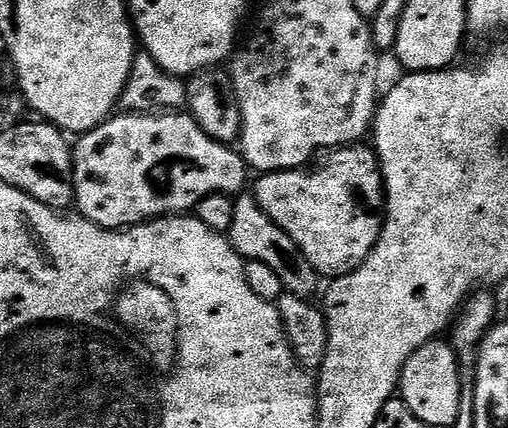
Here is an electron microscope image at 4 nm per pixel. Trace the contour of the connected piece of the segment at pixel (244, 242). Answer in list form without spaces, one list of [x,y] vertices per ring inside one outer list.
[[[244,193],[236,199],[234,205],[234,222],[231,223],[230,229],[226,232],[232,248],[247,261],[262,261],[262,265],[267,265],[269,269],[274,269],[278,277],[282,277],[282,285],[285,292],[297,295],[303,299],[312,299],[315,296],[316,286],[322,283],[321,276],[317,275],[316,270],[306,261],[306,257],[294,245],[291,237],[261,209],[256,200],[255,194]]]

